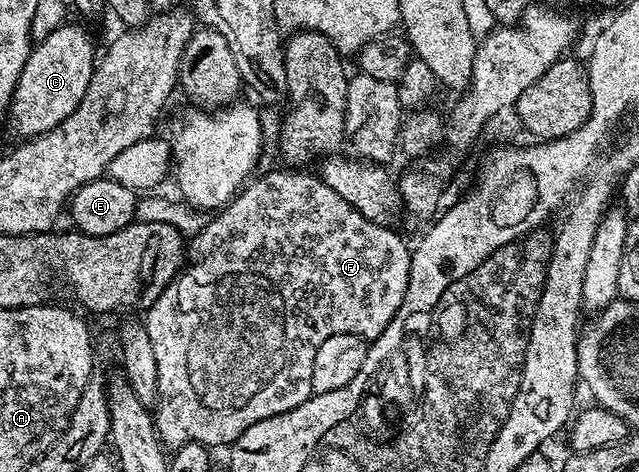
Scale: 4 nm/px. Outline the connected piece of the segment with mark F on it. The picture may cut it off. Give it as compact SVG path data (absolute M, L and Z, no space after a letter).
M286 169L290 171L270 171L267 175L262 175L259 179L251 178L233 198L229 200L217 212L218 215L207 218L206 226L193 236L194 243L194 260L189 260L188 265L183 266L182 270L172 280L167 287L163 289L156 301L149 304L147 315L144 315L146 332L148 333L148 341L152 341L152 354L156 357L156 377L158 378L158 401L153 408L154 427L158 430L158 437L162 440L167 448L175 449L185 445L185 443L202 443L210 449L215 447L225 448L240 437L240 433L244 433L244 429L248 429L256 421L264 421L268 417L276 417L280 413L288 413L292 409L296 409L296 405L300 405L304 401L308 401L314 394L312 389L312 361L316 361L316 349L320 349L320 345L324 345L324 341L328 341L328 337L336 337L336 333L352 333L358 335L361 339L372 341L380 333L384 333L384 329L392 321L394 314L400 309L400 301L404 301L404 293L408 289L408 277L410 276L410 253L411 248L406 247L406 243L397 235L397 230L389 227L381 227L372 221L365 219L359 211L352 209L352 205L348 205L348 201L344 201L344 197L340 197L340 193L336 193L336 189L328 189L326 182L317 174L305 175L302 169Z

